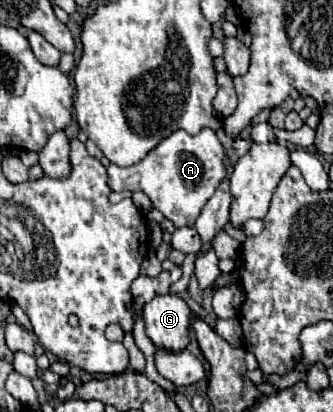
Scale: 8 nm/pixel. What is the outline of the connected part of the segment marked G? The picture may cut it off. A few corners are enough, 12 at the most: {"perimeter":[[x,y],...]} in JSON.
{"perimeter":[[178,295],[144,305],[146,335],[158,349],[184,351],[190,307]]}

